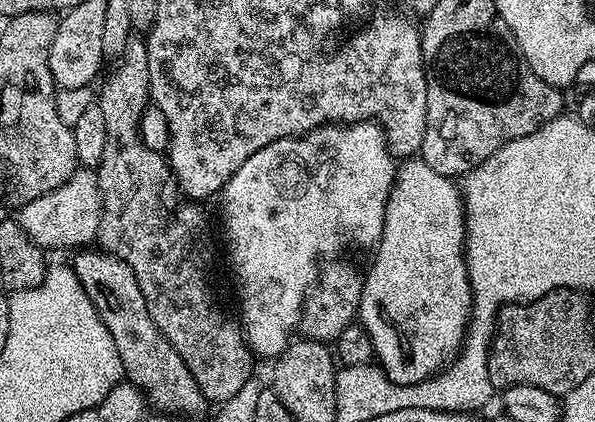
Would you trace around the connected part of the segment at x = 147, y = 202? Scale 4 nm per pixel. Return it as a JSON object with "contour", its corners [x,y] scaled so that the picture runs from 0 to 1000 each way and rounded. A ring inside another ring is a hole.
{"contour":[[[222,90],[215,95],[213,114],[205,133],[198,135],[195,152],[200,154],[188,166],[187,182],[173,199],[173,211],[168,213],[166,209],[163,218],[163,254],[170,261],[170,270],[176,270],[176,365],[170,374],[163,400],[170,460],[173,462],[173,505],[170,507],[170,536],[166,538],[163,578],[171,595],[182,597],[187,607],[203,611],[203,621],[210,621],[224,640],[224,649],[230,649],[230,678],[237,678],[237,697],[244,697],[244,725],[250,725],[250,744],[257,754],[257,763],[264,763],[271,791],[277,791],[277,801],[284,801],[284,810],[297,829],[297,839],[304,839],[311,867],[318,867],[331,915],[341,927],[350,953],[373,953],[392,943],[392,934],[398,934],[398,924],[405,924],[405,915],[412,915],[412,905],[424,898],[422,853],[425,855],[425,834],[415,813],[410,780],[400,765],[395,770],[392,761],[380,758],[361,732],[361,701],[355,694],[355,614],[360,611],[361,597],[355,590],[355,531],[348,524],[346,507],[334,495],[339,491],[333,481],[316,479],[313,472],[304,469],[301,436],[294,427],[294,412],[287,403],[282,372],[276,363],[259,360],[250,346],[244,346],[244,336],[234,315],[234,282],[240,275],[240,265],[249,256],[254,237],[250,128],[247,126],[245,92],[234,90],[232,95],[232,90]]]}

